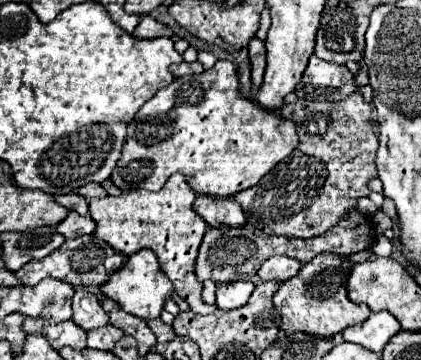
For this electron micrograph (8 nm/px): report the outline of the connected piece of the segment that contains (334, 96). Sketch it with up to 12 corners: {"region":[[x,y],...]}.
{"region":[[311,55],[299,99],[343,101],[359,85],[345,65]]}

